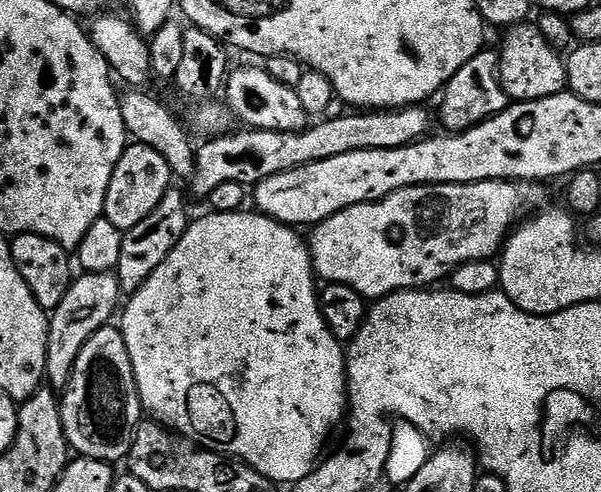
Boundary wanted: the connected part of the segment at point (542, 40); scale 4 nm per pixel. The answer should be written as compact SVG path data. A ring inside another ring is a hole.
M525 21L503 32L504 44L498 47L500 84L509 100L529 103L551 95L565 94L568 86L568 65L565 56L554 50L536 25Z

